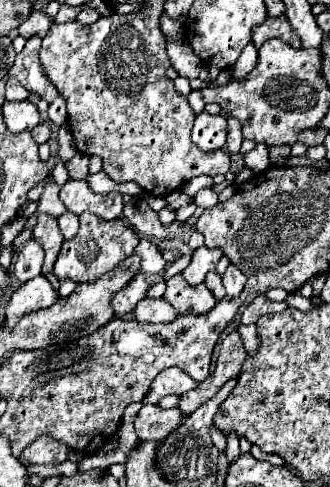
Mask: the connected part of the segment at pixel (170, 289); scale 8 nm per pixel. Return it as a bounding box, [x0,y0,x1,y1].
[164,273,216,315]

